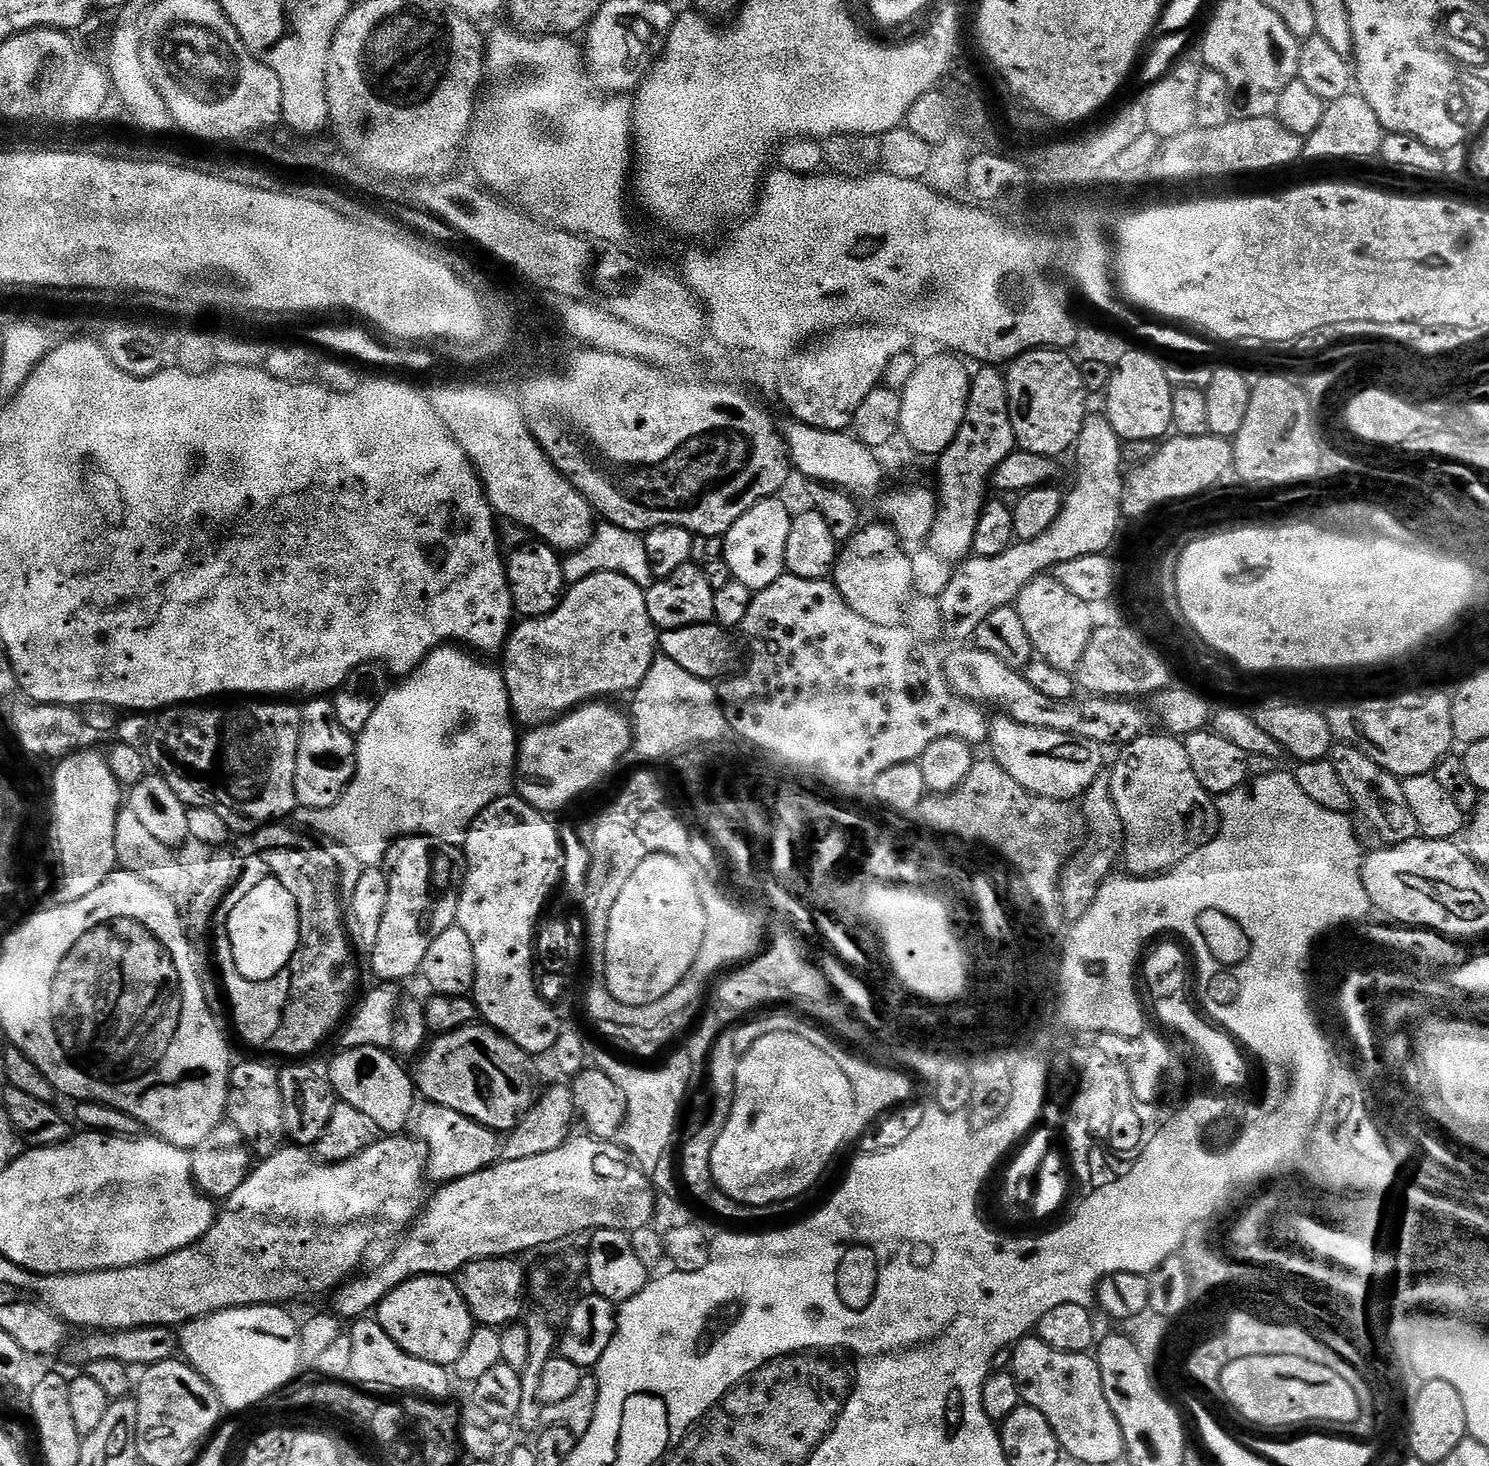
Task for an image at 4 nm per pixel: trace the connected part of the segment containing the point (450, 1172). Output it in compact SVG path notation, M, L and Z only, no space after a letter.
M428 1102L423 1106L425 1108L421 1107L415 1117L414 1128L416 1124L424 1139L422 1148L426 1153L426 1176L429 1181L437 1180L435 1183L440 1186L451 1184L454 1180L461 1180L484 1168L490 1168L501 1159L504 1146L501 1133L441 1104Z

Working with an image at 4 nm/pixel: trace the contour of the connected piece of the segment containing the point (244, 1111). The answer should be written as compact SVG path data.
M240 1064L233 1067L228 1090L228 1110L226 1113L230 1123L243 1134L248 1141L251 1151L257 1157L267 1158L274 1152L280 1151L286 1140L284 1131L284 1107L280 1093L280 1072L268 1064Z

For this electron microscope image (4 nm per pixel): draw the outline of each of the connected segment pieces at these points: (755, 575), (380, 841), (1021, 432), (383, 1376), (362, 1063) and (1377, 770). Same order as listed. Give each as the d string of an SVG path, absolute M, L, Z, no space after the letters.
M773 498L758 502L724 535L725 562L730 566L732 579L742 582L742 586L751 588L753 593L762 591L770 586L780 576L785 575L786 569L786 538L790 538L790 526L793 513L783 504L783 499Z
M460 646L435 648L410 675L403 677L397 683L400 684L397 688L396 685L389 687L388 693L378 702L366 730L362 730L359 734L356 742L356 773L352 775L343 798L333 808L305 811L303 813L305 822L313 824L322 835L329 836L334 843L341 844L364 868L383 865L384 855L388 853L388 845L402 836L429 836L457 846L463 845L464 839L468 837L468 827L476 821L478 814L482 814L486 806L490 806L494 801L500 800L513 791L516 774L518 731L516 732L517 725L512 715L508 687L504 681L503 671L499 667L491 668L484 660L487 659Z
M1038 348L1017 356L1006 368L1008 382L1008 401L1010 402L1010 422L1014 426L1016 447L1019 451L1057 458L1063 452L1073 451L1078 434L1082 430L1082 422L1089 415L1088 399L1090 393L1084 388L1080 365L1064 350L1055 348Z
M361 1318L351 1325L347 1335L351 1343L351 1379L357 1385L367 1386L369 1389L393 1388L396 1392L412 1392L408 1394L415 1394L433 1402L444 1402L449 1399L447 1396L451 1394L452 1384L454 1385L449 1369L443 1364L426 1362L422 1358L406 1354L406 1350L402 1350L398 1342L394 1342L394 1338L386 1334L386 1330L382 1330L379 1320Z
M346 1048L337 1053L326 1071L332 1091L343 1103L354 1106L354 1110L362 1110L362 1114L373 1120L381 1133L403 1133L404 1127L407 1124L409 1127L413 1119L418 1101L413 1077L404 1073L400 1065L403 1063L391 1051L383 1048Z
M1335 743L1330 753L1334 770L1341 776L1346 792L1350 794L1355 815L1370 825L1376 826L1378 841L1385 847L1392 847L1404 841L1415 839L1419 832L1414 814L1405 806L1403 783L1399 777L1383 770L1372 759L1367 758L1356 747L1349 744Z

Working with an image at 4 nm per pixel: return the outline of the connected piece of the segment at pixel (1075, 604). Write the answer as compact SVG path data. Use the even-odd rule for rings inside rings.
M1045 574L1036 576L1024 587L1014 601L1014 607L1018 610L1018 618L1022 618L1026 626L1026 634L1030 634L1033 653L1056 669L1057 673L1075 673L1092 637L1093 605L1082 602L1082 598L1066 590L1066 586L1062 586L1055 575Z

